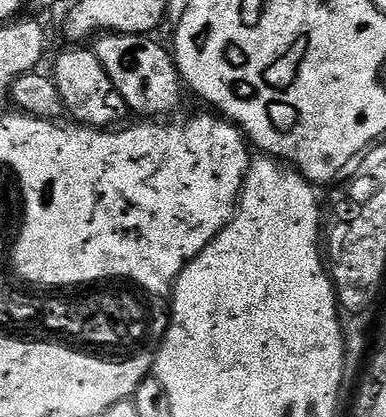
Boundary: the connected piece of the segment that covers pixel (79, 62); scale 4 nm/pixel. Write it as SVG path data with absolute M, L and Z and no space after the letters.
M73 45L70 47L73 48L63 52L54 61L53 71L51 70L51 77L57 82L57 88L65 102L66 112L76 122L87 127L109 129L120 124L122 122L120 119L127 115L127 108L119 89L115 89L111 77L107 77L99 57L92 49L85 48L84 51L81 48L84 46Z

